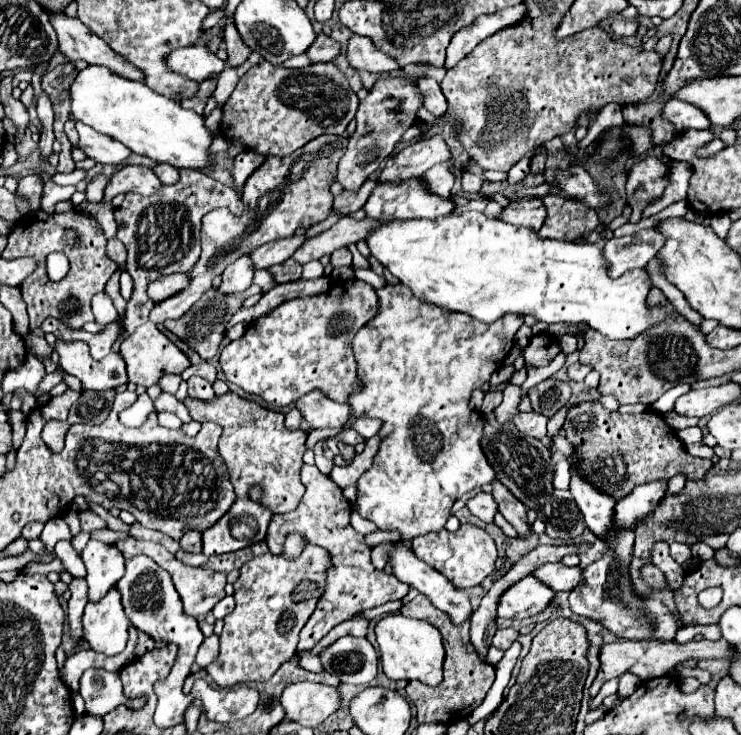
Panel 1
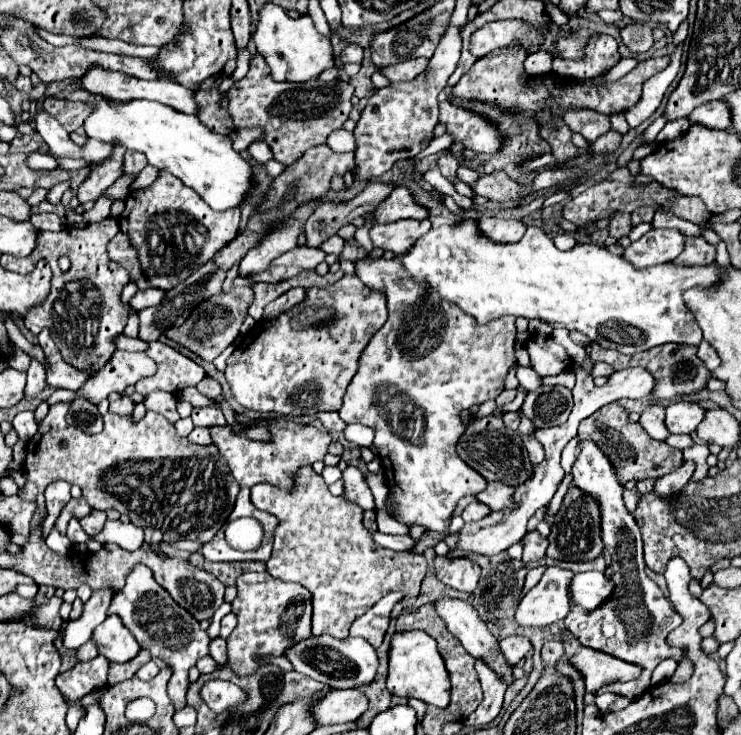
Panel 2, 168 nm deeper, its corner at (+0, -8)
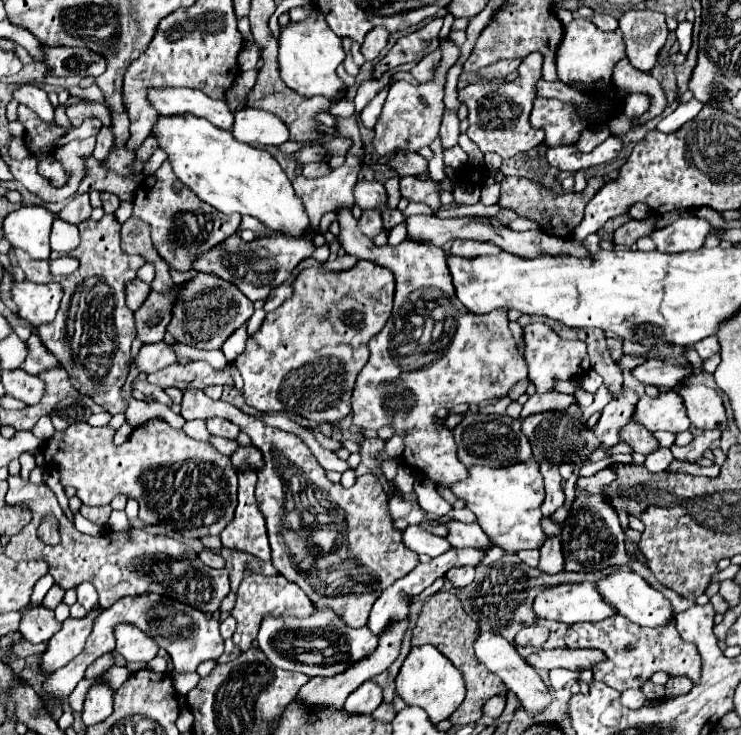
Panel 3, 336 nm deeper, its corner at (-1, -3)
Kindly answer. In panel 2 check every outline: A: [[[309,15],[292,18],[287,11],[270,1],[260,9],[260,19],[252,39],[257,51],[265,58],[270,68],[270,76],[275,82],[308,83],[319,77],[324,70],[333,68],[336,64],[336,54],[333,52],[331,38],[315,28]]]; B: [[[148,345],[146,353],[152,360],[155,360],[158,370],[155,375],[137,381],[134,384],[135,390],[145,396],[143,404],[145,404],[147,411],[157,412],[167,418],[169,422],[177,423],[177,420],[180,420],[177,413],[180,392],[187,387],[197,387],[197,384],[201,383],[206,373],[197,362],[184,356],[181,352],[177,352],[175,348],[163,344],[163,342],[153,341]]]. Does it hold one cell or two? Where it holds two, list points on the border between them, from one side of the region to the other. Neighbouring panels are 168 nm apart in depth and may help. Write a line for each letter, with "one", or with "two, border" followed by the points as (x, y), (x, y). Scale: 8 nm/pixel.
A: one
B: two, border (144, 395), (154, 389), (161, 389), (178, 396)

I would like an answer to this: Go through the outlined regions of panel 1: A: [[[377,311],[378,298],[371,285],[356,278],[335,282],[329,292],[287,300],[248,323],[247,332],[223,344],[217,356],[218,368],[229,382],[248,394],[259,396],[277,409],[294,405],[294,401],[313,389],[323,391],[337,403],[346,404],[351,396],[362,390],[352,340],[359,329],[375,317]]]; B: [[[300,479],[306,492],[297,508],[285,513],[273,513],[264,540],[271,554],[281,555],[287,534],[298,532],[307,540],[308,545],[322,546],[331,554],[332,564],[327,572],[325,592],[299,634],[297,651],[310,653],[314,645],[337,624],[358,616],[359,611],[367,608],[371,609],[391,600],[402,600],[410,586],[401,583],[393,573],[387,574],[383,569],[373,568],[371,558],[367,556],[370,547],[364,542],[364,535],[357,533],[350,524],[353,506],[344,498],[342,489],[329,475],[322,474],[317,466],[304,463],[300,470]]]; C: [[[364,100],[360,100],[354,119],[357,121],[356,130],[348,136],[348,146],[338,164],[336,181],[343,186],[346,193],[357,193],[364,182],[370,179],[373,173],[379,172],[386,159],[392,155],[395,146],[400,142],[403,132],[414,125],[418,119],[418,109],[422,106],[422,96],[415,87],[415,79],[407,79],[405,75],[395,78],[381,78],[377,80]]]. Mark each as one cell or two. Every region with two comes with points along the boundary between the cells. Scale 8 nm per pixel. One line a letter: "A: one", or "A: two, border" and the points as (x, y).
A: one
B: one
C: one

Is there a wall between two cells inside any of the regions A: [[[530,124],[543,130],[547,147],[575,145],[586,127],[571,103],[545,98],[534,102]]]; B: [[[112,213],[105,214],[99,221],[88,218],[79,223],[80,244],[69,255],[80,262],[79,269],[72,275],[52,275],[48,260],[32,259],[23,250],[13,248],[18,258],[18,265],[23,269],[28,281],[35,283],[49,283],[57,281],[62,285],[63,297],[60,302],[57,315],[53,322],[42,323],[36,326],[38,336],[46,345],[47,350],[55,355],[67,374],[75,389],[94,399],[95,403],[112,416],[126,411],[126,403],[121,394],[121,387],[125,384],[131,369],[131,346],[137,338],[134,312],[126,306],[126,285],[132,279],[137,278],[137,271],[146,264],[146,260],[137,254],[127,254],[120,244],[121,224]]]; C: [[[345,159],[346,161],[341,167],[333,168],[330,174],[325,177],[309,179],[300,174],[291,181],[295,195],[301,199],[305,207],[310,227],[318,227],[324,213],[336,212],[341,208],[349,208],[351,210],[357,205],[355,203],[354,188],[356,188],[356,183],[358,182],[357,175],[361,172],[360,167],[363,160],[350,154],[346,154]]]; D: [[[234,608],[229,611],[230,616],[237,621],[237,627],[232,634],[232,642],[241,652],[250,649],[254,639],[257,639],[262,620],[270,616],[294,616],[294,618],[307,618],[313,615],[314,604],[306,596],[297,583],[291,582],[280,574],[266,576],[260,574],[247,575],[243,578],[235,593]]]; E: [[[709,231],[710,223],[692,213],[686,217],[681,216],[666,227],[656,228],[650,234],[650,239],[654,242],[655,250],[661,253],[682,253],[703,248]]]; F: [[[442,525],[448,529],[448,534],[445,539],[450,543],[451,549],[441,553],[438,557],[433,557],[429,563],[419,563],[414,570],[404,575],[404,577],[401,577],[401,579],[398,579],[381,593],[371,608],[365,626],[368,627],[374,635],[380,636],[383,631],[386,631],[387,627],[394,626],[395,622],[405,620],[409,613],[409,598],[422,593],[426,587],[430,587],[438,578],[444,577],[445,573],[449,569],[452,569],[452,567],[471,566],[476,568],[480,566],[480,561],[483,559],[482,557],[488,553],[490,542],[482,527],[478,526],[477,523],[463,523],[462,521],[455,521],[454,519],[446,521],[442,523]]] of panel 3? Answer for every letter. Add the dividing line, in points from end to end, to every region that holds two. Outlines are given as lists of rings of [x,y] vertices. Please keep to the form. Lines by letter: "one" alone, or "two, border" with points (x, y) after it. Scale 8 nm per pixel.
A: one
B: one
C: one
D: one
E: one
F: two, border (451, 547), (472, 546), (487, 549)

